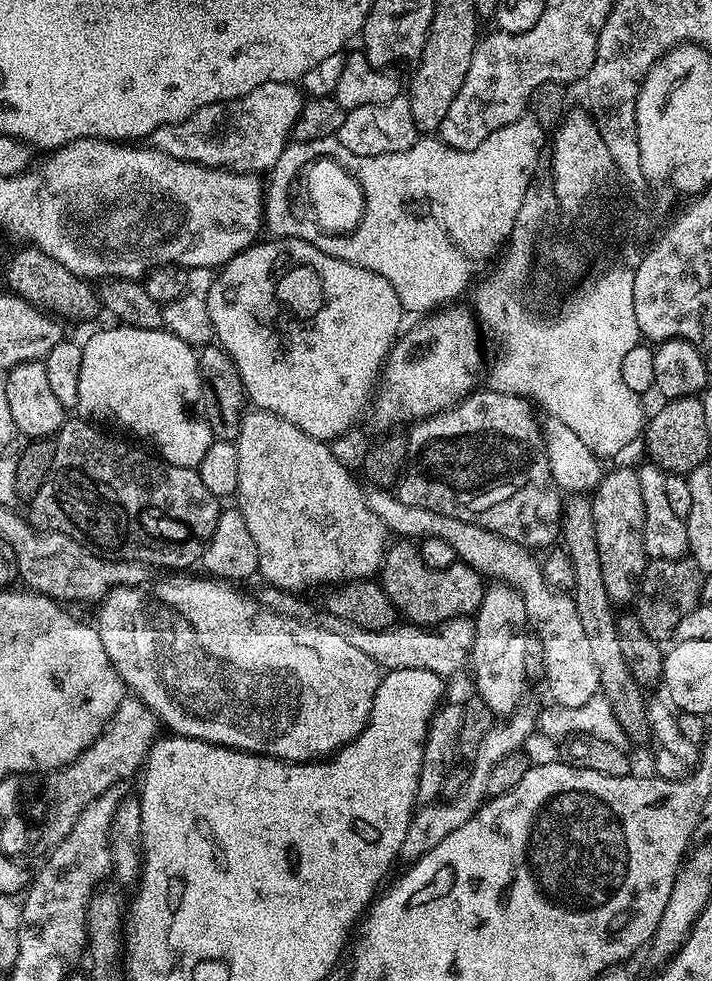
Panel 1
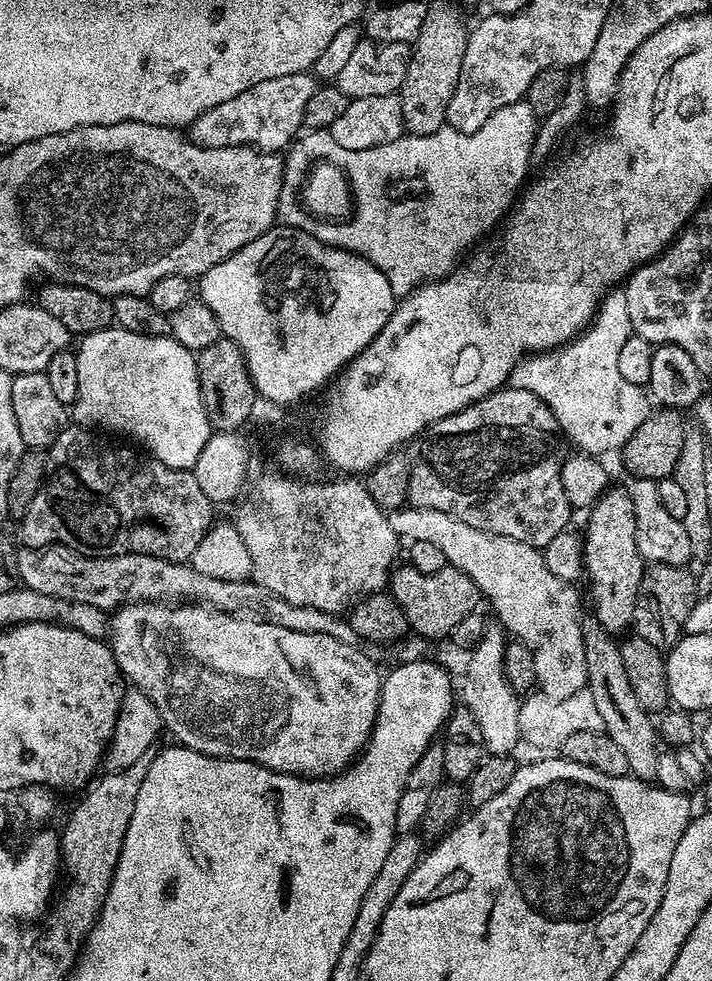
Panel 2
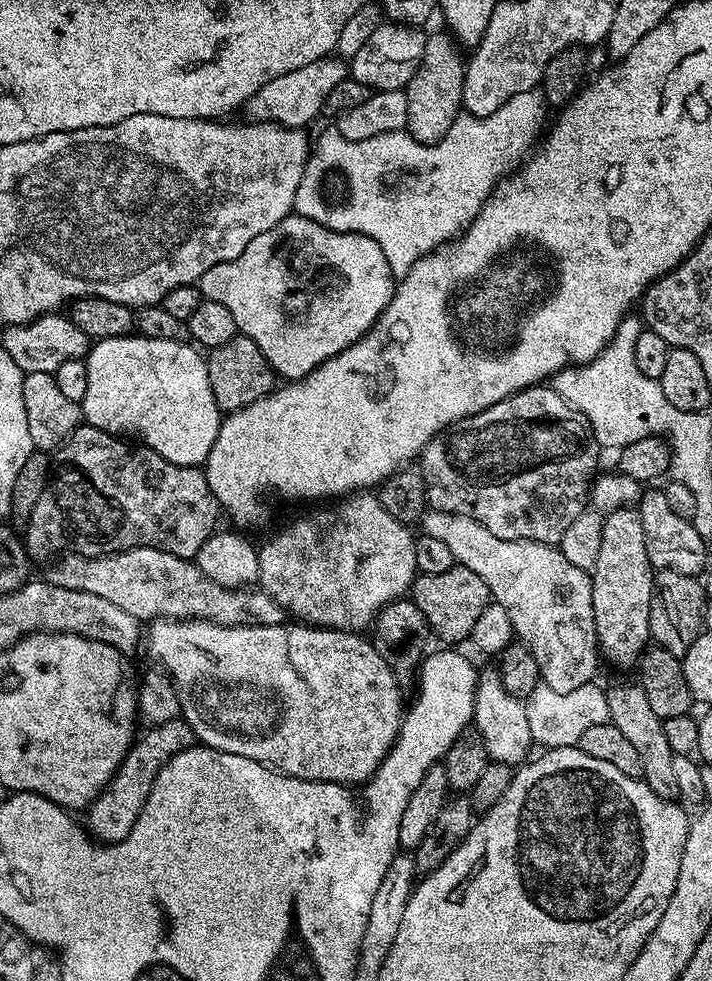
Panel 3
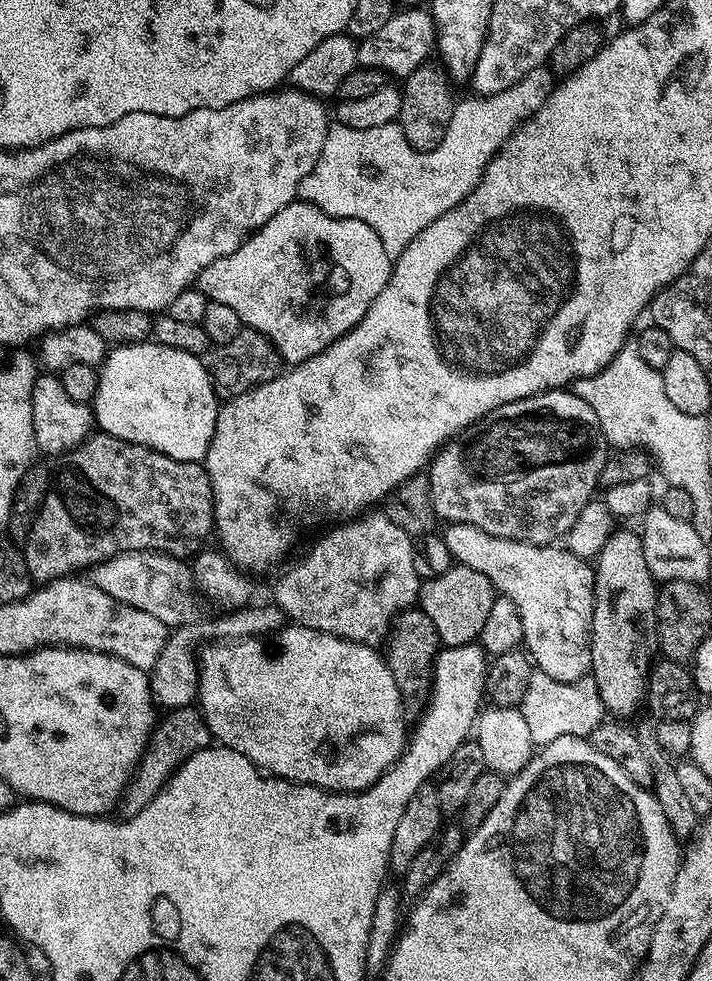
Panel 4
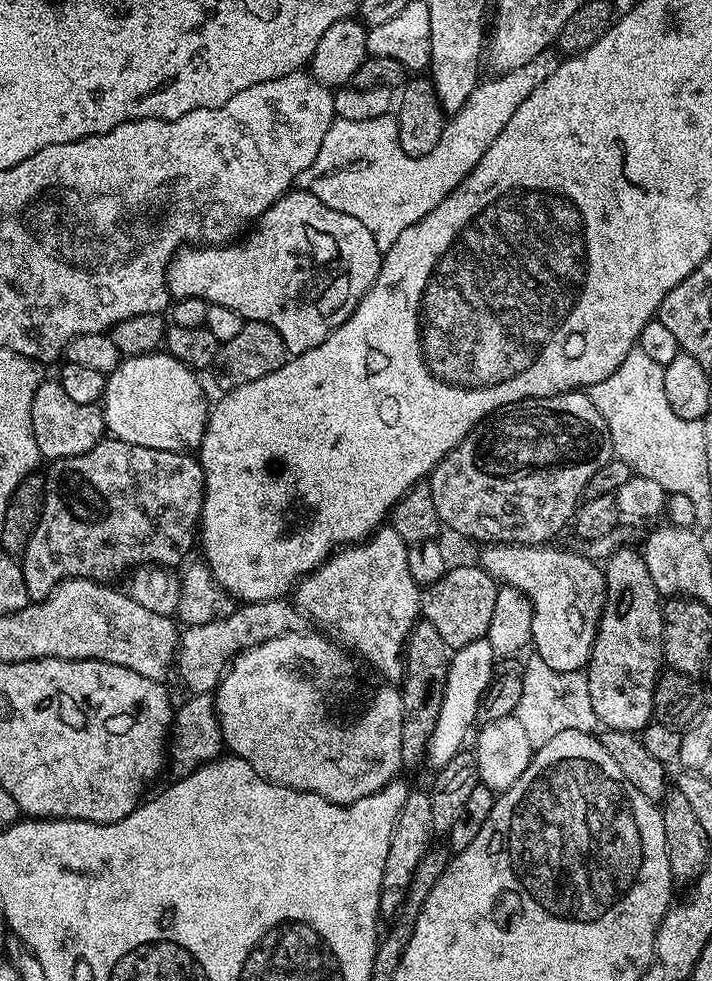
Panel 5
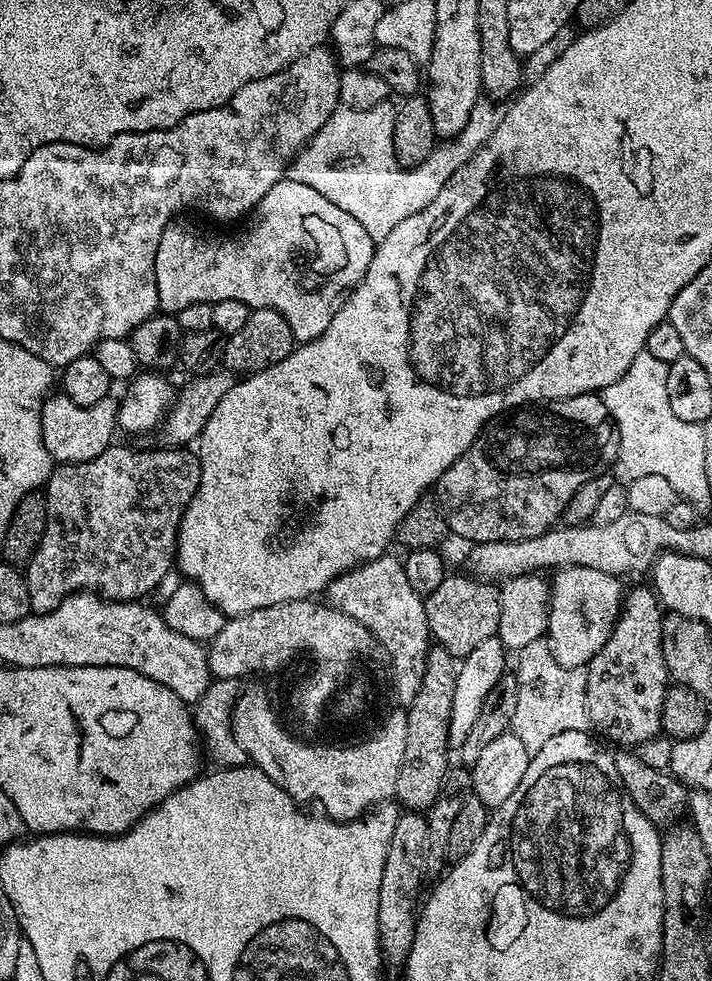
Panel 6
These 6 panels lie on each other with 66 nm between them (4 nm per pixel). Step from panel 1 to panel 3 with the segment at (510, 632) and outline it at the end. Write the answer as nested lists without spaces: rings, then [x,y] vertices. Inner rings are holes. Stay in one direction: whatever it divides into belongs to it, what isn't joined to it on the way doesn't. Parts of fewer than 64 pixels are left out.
[[[490,666],[476,678],[476,697],[472,707],[475,731],[486,742],[489,757],[498,764],[520,766],[529,759],[528,751],[534,748],[530,722],[526,722],[525,701],[510,695],[504,687],[497,669]]]

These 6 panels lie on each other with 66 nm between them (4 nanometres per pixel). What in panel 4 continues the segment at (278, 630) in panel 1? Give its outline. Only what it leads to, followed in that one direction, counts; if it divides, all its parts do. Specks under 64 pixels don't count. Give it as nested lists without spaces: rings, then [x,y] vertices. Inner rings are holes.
[[[284,626],[267,638],[245,638],[231,642],[212,642],[201,651],[198,657],[200,666],[200,686],[198,689],[198,707],[206,726],[210,730],[213,741],[217,745],[234,750],[245,756],[251,764],[282,780],[293,780],[295,784],[309,784],[315,788],[324,788],[328,792],[359,794],[369,788],[382,774],[388,771],[404,754],[406,747],[406,713],[404,703],[398,694],[398,682],[394,682],[394,674],[388,668],[388,661],[383,655],[376,653],[371,644],[359,644],[334,634],[326,634],[322,630]]]

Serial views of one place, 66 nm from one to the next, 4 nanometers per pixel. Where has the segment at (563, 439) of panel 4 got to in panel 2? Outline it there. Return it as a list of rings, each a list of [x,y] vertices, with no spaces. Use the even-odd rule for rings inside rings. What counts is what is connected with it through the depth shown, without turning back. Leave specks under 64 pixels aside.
[[[515,386],[502,387],[426,429],[412,460],[408,501],[413,508],[442,510],[462,518],[462,522],[470,522],[470,526],[478,526],[478,530],[514,538],[542,550],[569,527],[568,519],[574,515],[564,489],[566,454],[560,436],[562,440],[555,413],[538,394]]]

